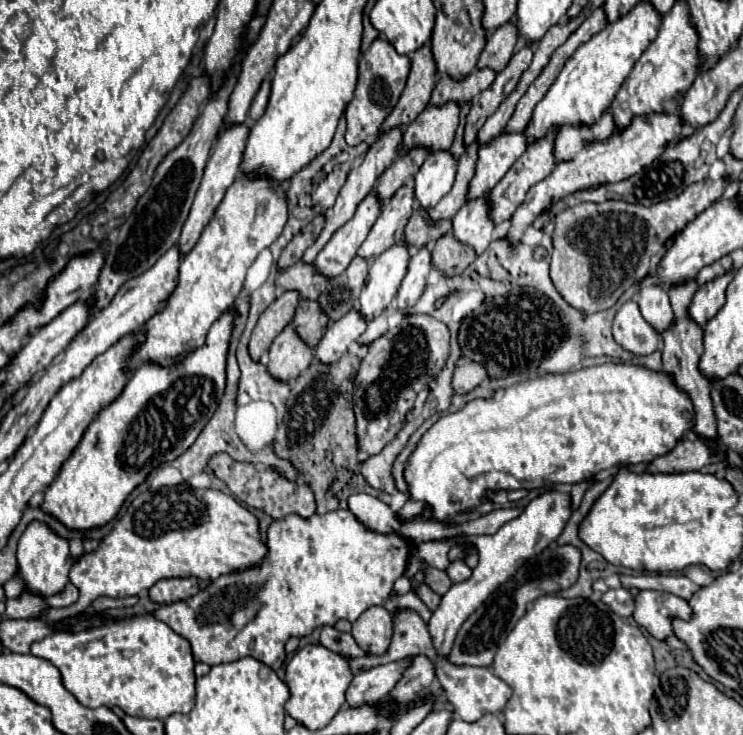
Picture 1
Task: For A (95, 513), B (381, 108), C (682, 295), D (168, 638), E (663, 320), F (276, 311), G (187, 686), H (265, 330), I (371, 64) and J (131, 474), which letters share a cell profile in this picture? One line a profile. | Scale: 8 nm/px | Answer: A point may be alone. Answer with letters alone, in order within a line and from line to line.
A J
B I
C
D G
E
F H

